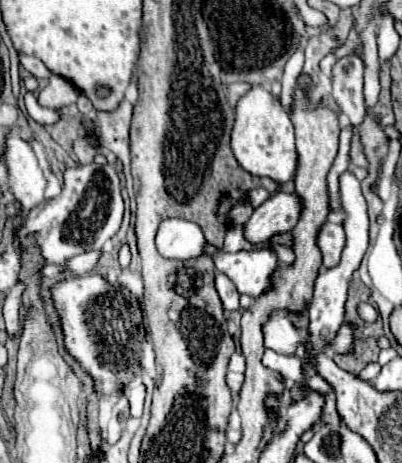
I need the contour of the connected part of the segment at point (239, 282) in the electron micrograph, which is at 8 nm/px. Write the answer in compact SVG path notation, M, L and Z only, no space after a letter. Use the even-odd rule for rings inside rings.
M292 231L276 233L268 241L262 241L256 249L250 251L236 251L236 253L218 253L214 255L214 265L220 273L226 273L238 293L260 297L270 289L272 275L278 269L278 257L272 245L294 245Z

